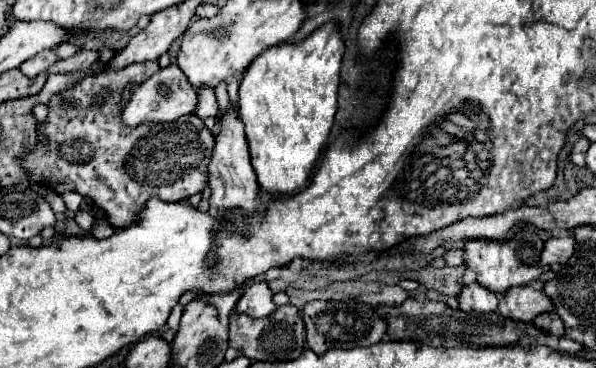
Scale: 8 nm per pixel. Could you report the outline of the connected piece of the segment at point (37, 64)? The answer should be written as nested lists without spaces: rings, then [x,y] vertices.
[[[44,50],[40,54],[36,54],[36,58],[30,58],[28,62],[24,62],[24,66],[20,66],[20,70],[26,74],[26,76],[38,76],[42,72],[48,72],[48,68],[58,62],[60,58],[56,56],[54,50]]]

